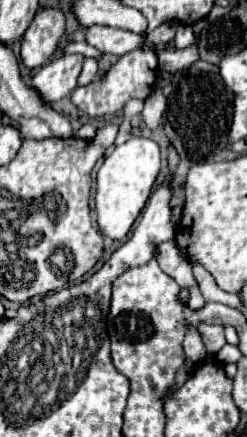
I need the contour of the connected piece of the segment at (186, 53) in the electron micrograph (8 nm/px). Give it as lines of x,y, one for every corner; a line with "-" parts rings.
197,40
189,48
175,48
175,50
163,50
159,54
159,68
167,72
178,72
189,68
199,60
197,54

